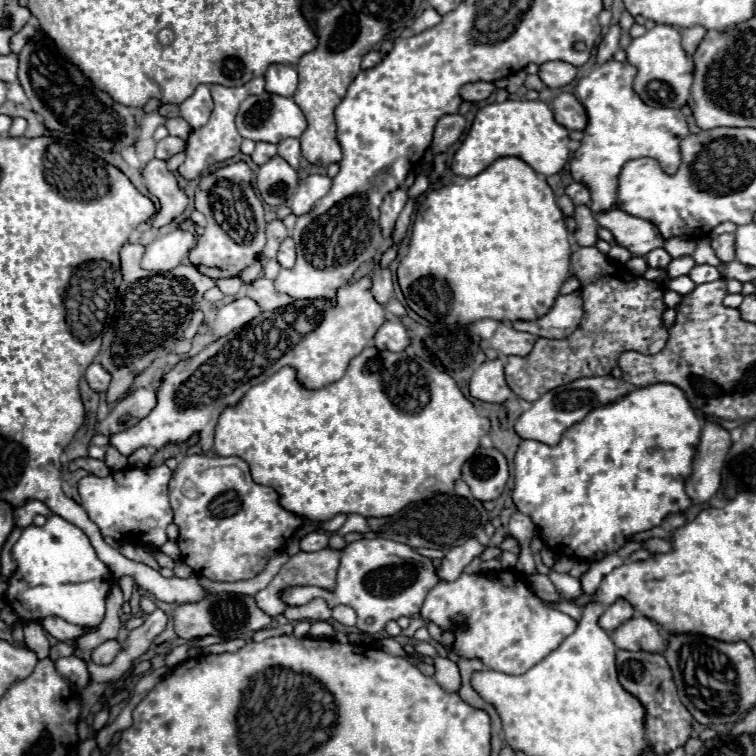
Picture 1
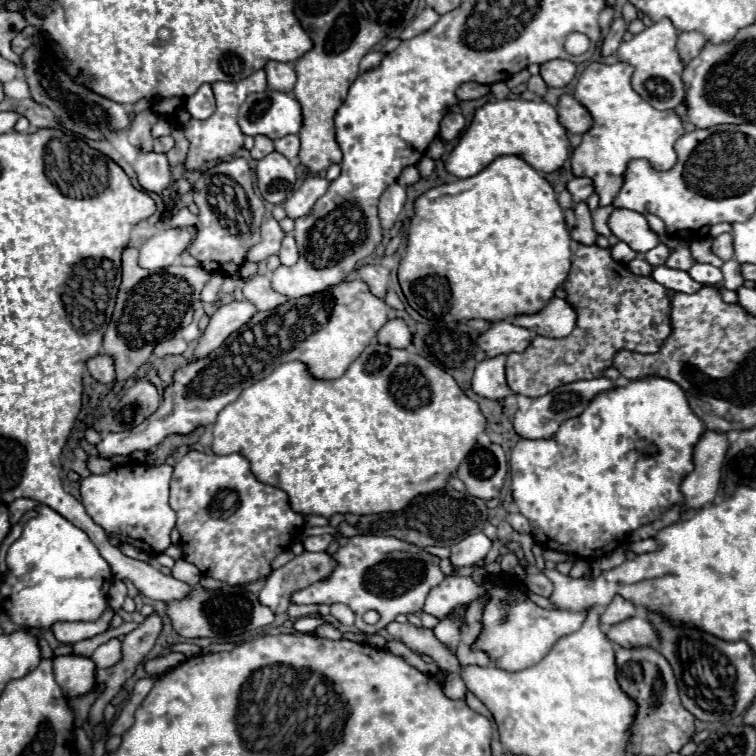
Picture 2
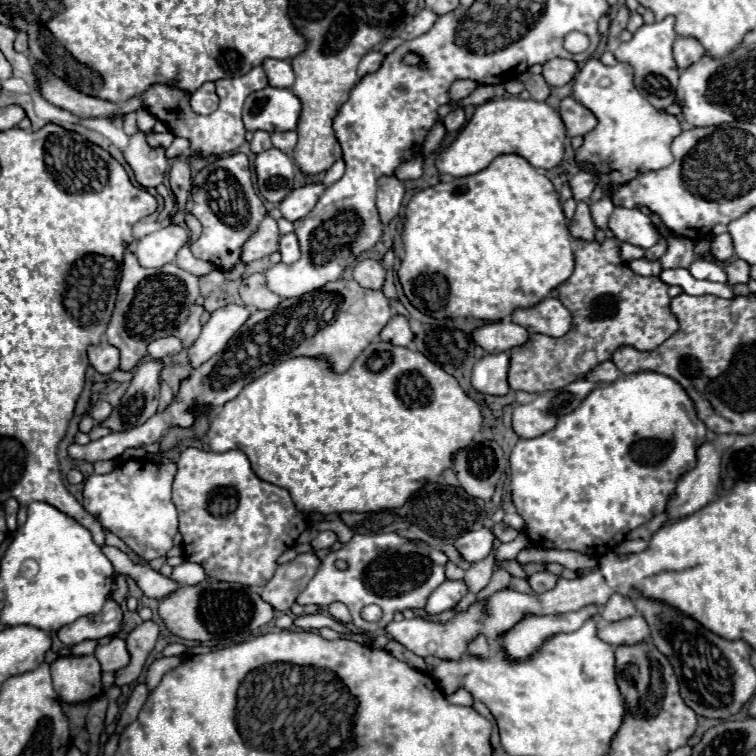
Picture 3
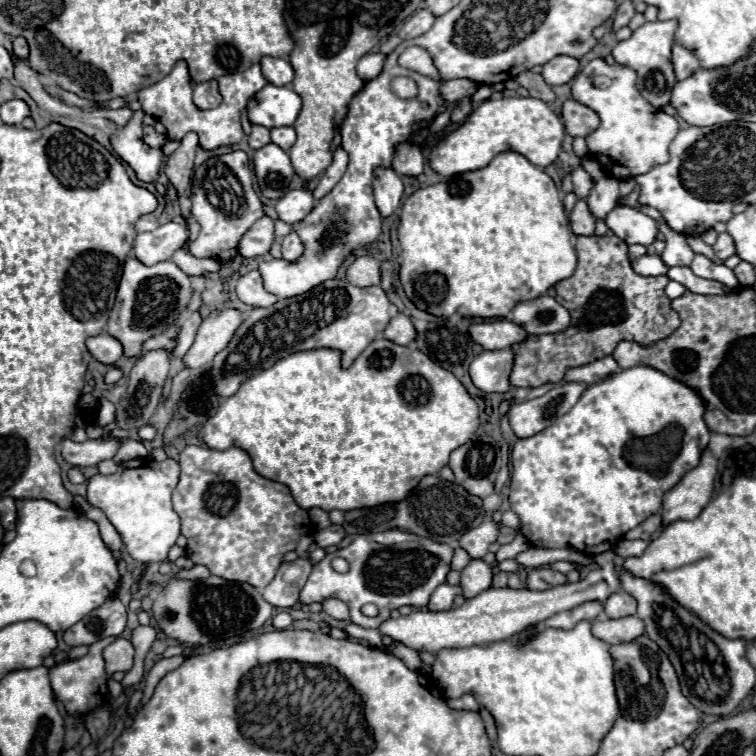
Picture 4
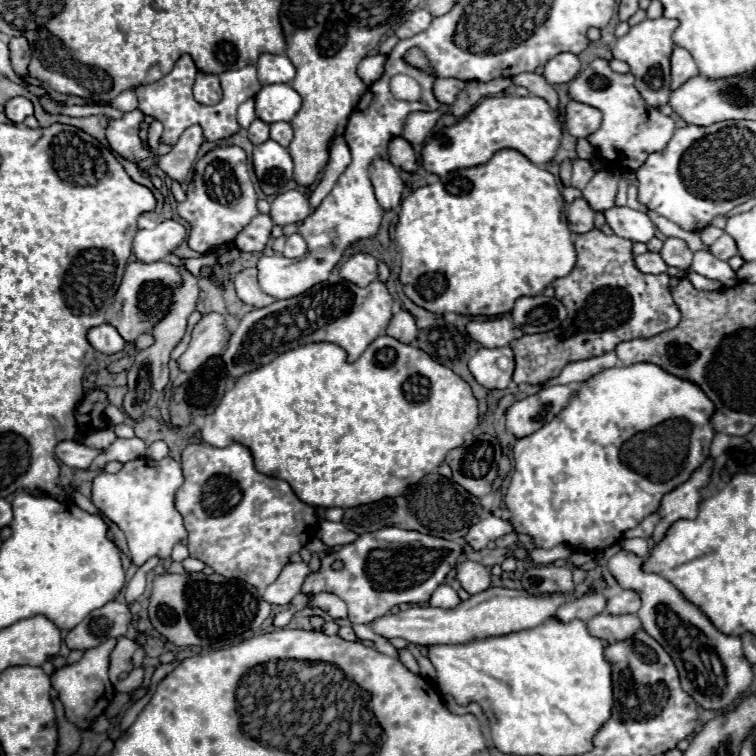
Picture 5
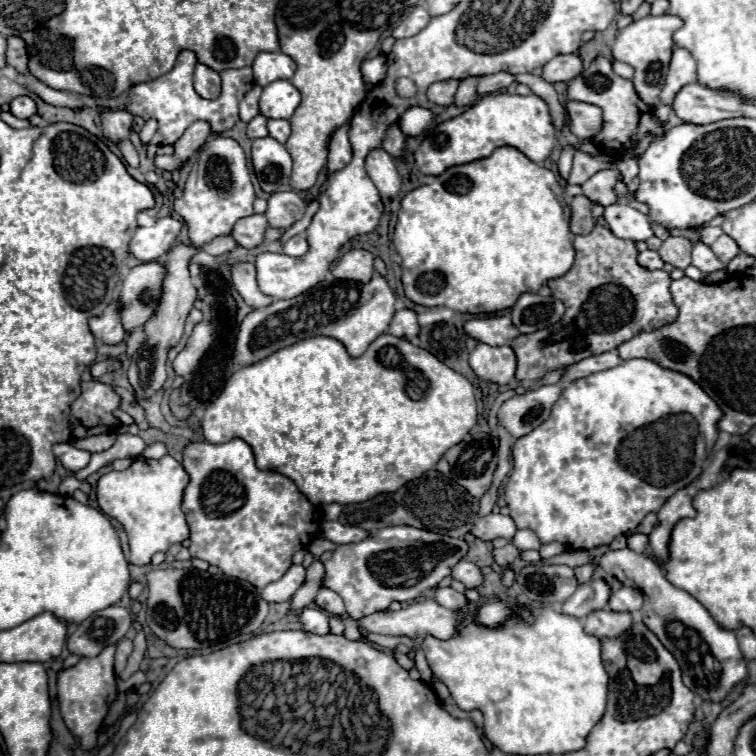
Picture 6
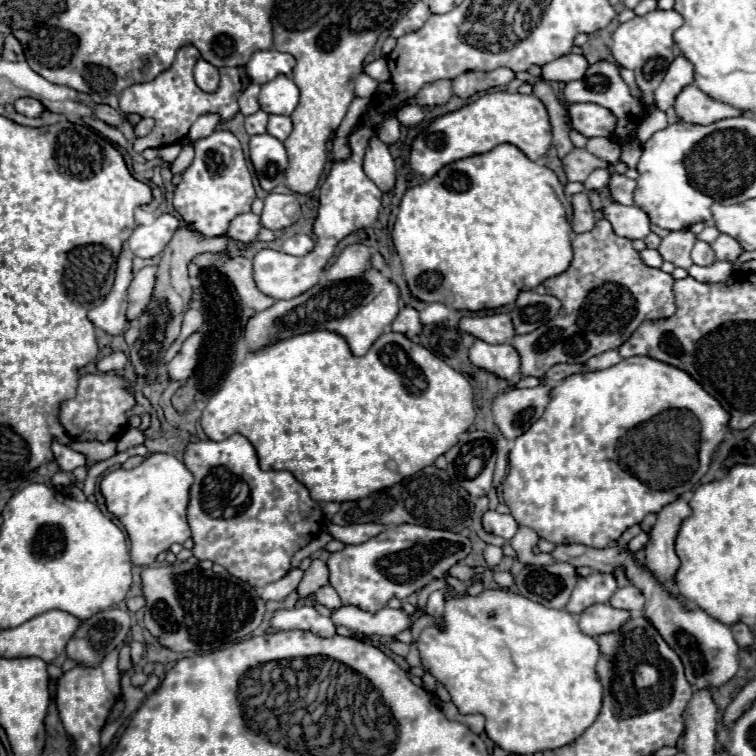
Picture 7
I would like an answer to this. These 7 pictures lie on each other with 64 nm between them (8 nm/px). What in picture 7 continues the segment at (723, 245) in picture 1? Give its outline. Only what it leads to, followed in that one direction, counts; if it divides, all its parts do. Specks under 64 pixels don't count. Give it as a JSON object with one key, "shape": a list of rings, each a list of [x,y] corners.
{"shape":[[[720,234],[714,242],[712,242],[712,250],[716,254],[716,258],[720,262],[734,262],[740,252],[742,252],[742,246],[728,234]]]}

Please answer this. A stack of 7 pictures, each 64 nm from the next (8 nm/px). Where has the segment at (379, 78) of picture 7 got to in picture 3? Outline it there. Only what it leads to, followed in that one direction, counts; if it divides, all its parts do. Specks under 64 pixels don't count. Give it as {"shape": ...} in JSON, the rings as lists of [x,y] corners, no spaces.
{"shape":[[[368,52],[362,60],[360,60],[360,66],[358,66],[358,76],[366,76],[370,72],[376,72],[380,68],[384,60],[384,54],[382,52]]]}

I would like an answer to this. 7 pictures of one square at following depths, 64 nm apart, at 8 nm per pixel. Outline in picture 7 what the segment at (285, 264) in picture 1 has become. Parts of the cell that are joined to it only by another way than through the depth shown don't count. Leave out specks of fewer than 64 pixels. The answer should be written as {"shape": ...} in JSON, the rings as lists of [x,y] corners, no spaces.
{"shape":[[[294,234],[290,238],[284,240],[284,252],[292,254],[292,256],[304,256],[314,248],[314,240],[306,234]]]}

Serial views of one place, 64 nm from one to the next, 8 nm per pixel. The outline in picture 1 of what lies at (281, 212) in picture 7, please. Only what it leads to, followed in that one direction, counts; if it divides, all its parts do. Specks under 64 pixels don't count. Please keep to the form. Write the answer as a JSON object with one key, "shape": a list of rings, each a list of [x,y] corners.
{"shape":[[[312,174],[312,176],[300,180],[300,186],[296,190],[296,196],[292,198],[290,210],[296,216],[306,214],[322,196],[328,194],[330,186],[332,186],[332,180],[326,174]]]}

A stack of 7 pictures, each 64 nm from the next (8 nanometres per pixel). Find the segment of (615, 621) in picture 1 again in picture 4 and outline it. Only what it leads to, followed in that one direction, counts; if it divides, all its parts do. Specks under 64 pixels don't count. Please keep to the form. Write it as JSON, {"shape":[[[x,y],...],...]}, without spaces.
{"shape":[[[618,592],[612,594],[606,602],[604,602],[604,614],[608,618],[624,618],[624,616],[632,616],[636,614],[636,600],[626,594],[626,592]]]}

